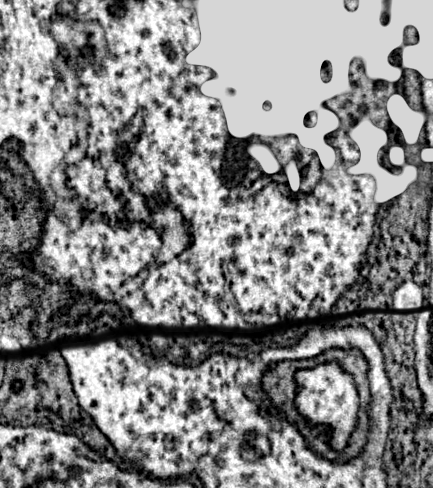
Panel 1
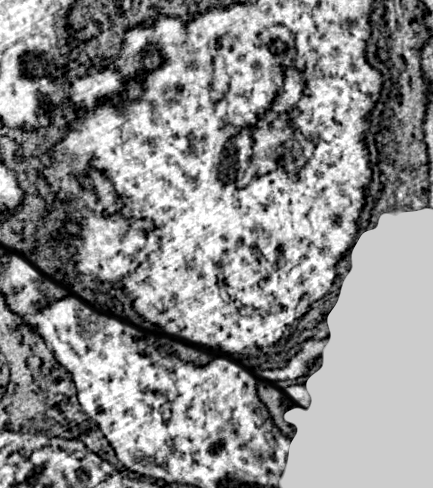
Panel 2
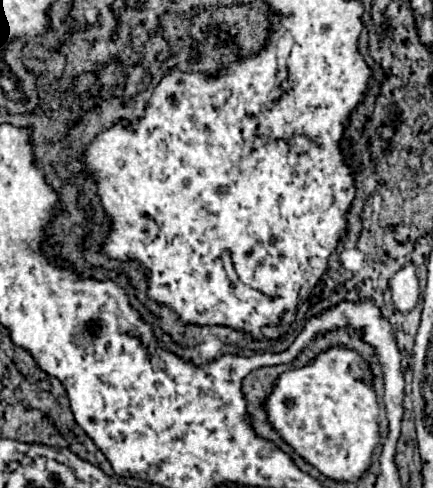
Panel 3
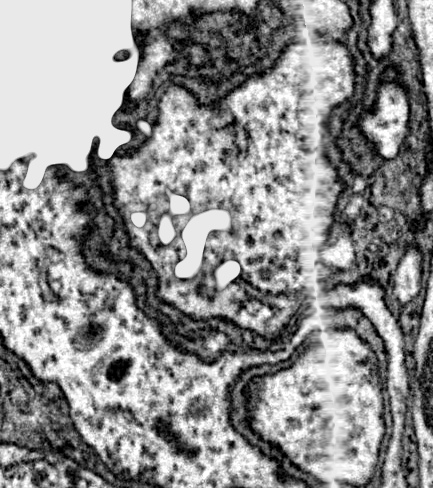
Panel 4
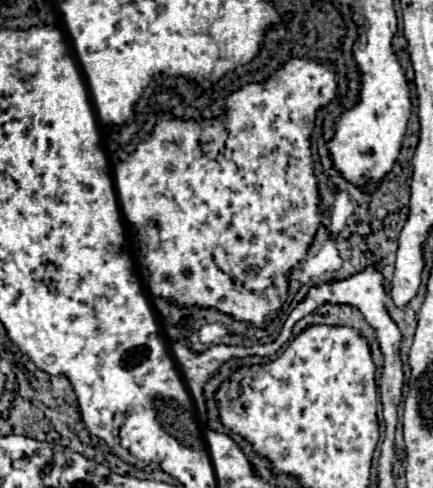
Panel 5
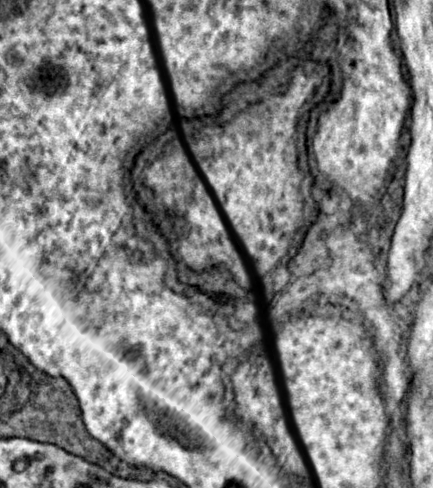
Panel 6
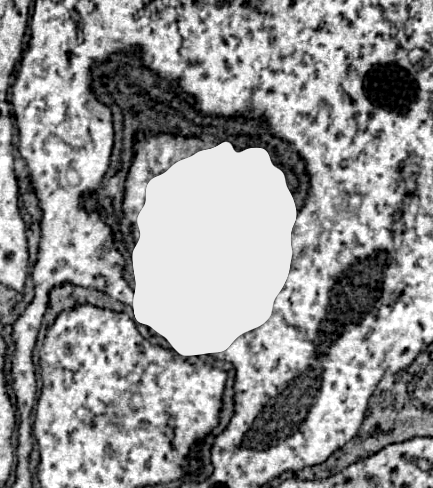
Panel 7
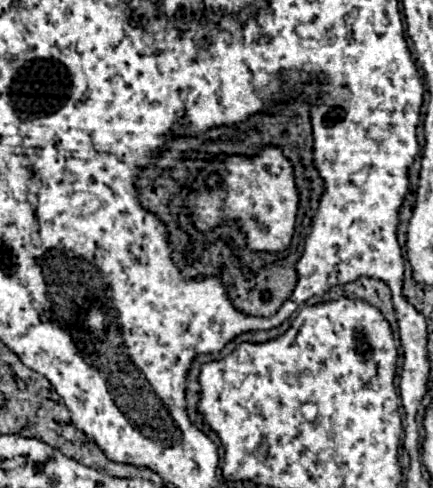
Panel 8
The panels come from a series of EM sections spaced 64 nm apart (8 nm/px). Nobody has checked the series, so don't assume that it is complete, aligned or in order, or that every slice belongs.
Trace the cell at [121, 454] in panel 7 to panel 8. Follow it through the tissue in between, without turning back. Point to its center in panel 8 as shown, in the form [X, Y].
[343, 352]

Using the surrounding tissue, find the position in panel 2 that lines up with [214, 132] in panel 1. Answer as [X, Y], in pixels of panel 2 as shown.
[209, 130]

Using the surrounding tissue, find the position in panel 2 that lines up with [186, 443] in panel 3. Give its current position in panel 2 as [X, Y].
[190, 436]

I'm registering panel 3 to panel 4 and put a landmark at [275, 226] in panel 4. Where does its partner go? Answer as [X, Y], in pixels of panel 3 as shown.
[275, 222]

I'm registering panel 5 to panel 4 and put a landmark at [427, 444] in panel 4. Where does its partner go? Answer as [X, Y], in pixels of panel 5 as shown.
[416, 451]

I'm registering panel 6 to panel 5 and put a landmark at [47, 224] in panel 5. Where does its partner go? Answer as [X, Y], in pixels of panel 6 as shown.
[44, 221]

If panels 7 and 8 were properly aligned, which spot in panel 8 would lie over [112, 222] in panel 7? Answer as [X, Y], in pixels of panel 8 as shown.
[320, 222]

